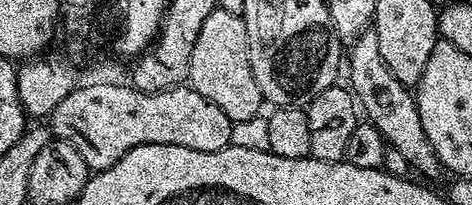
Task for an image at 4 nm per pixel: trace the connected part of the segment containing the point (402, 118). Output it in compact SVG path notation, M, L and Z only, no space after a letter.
M373 29L363 30L358 35L358 39L349 47L348 66L349 62L350 82L348 81L348 86L364 115L365 121L371 122L385 136L387 146L400 151L404 155L404 160L408 160L410 167L415 171L418 169L423 174L423 176L421 175L423 179L438 178L444 174L441 160L436 156L432 144L428 144L428 136L424 136L424 124L420 124L420 112L415 95L412 93L411 87L400 84L400 80L396 80L396 76L392 76L388 64L384 64L384 56L380 56L380 40L376 40Z

